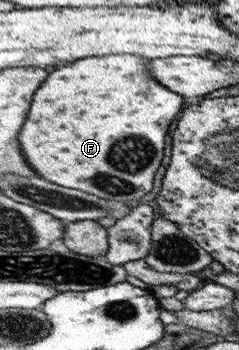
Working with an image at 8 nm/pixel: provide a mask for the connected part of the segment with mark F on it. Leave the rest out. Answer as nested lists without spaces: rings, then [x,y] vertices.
[[[129,54],[93,56],[67,63],[65,68],[55,68],[47,74],[33,92],[25,122],[17,134],[19,150],[39,178],[99,198],[127,203],[137,201],[151,190],[153,176],[163,158],[167,126],[175,114],[181,112],[183,97],[153,82],[147,76],[147,61],[149,59]]]

